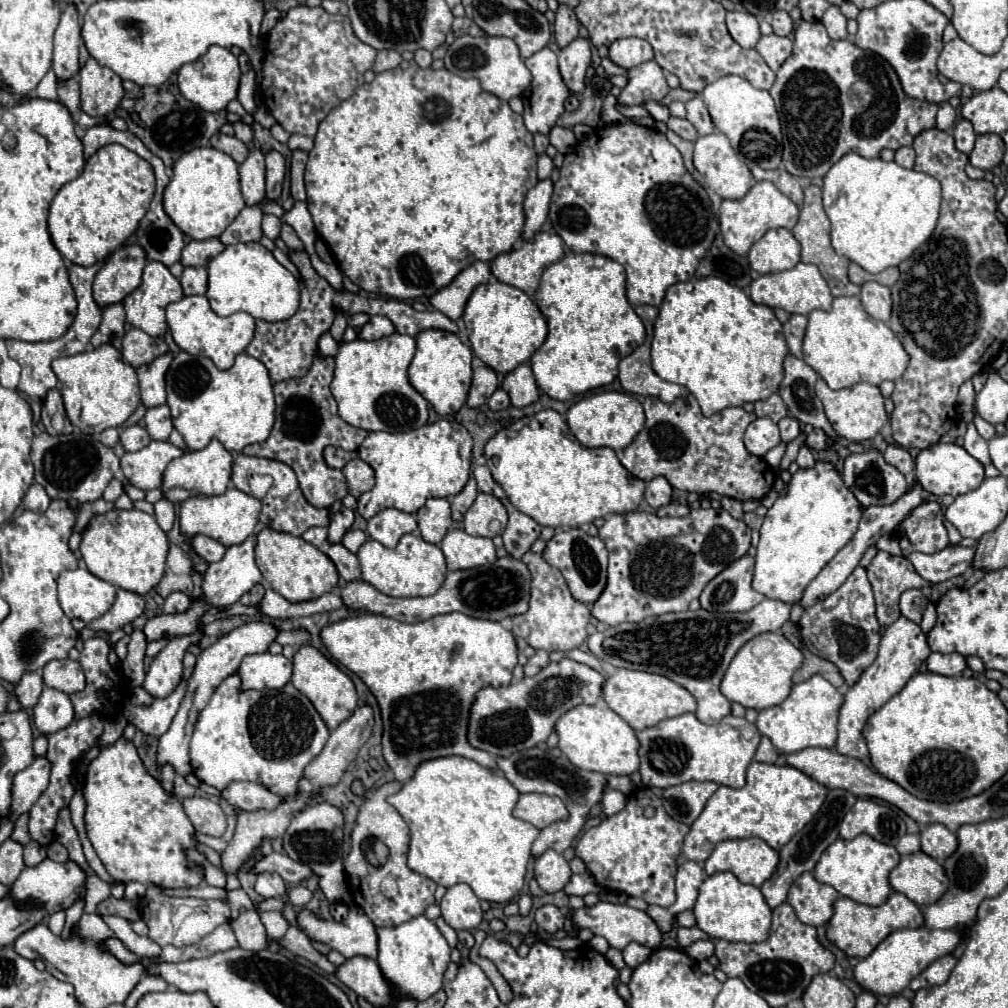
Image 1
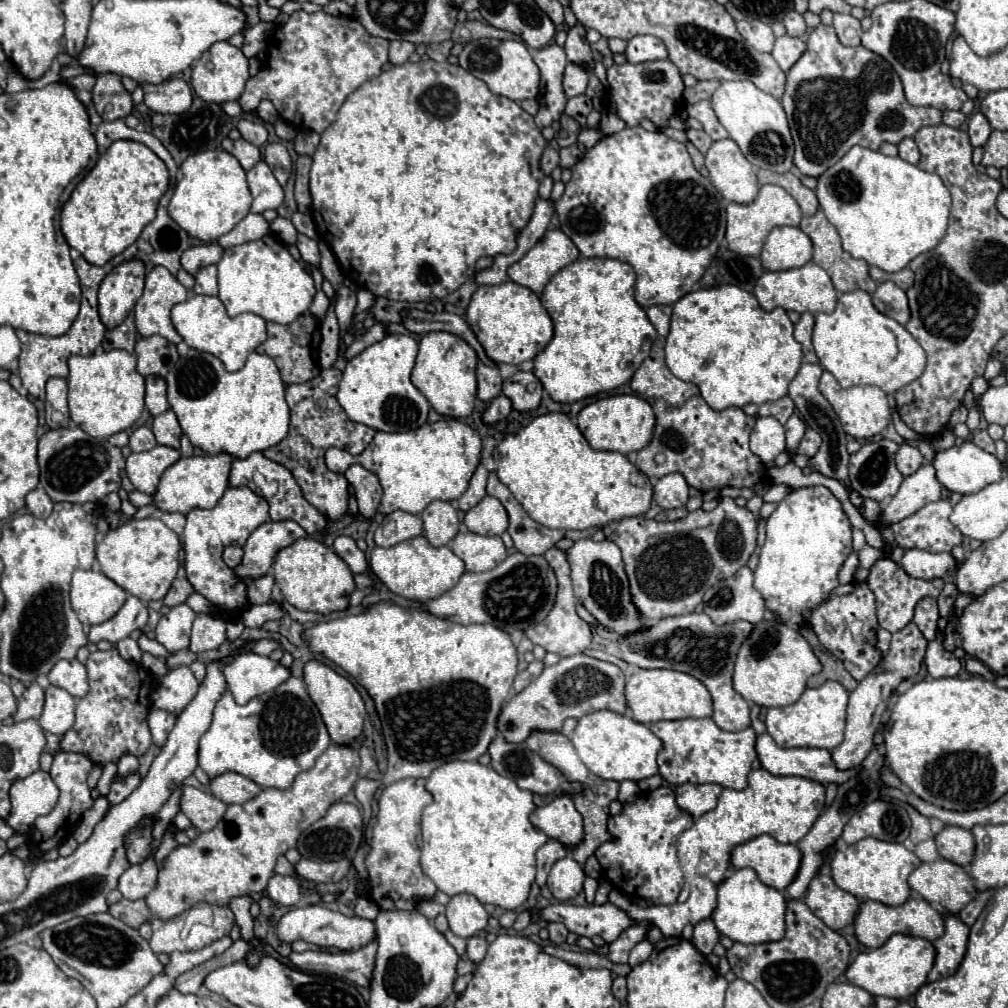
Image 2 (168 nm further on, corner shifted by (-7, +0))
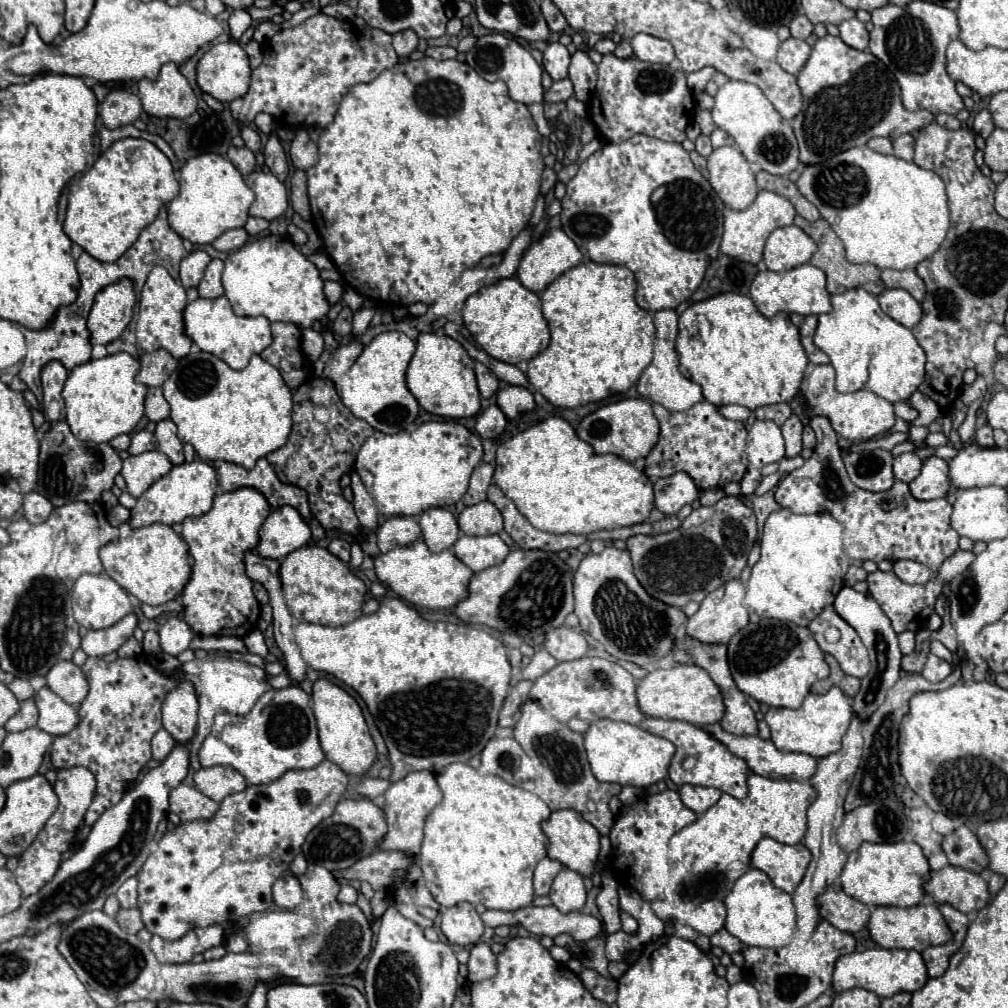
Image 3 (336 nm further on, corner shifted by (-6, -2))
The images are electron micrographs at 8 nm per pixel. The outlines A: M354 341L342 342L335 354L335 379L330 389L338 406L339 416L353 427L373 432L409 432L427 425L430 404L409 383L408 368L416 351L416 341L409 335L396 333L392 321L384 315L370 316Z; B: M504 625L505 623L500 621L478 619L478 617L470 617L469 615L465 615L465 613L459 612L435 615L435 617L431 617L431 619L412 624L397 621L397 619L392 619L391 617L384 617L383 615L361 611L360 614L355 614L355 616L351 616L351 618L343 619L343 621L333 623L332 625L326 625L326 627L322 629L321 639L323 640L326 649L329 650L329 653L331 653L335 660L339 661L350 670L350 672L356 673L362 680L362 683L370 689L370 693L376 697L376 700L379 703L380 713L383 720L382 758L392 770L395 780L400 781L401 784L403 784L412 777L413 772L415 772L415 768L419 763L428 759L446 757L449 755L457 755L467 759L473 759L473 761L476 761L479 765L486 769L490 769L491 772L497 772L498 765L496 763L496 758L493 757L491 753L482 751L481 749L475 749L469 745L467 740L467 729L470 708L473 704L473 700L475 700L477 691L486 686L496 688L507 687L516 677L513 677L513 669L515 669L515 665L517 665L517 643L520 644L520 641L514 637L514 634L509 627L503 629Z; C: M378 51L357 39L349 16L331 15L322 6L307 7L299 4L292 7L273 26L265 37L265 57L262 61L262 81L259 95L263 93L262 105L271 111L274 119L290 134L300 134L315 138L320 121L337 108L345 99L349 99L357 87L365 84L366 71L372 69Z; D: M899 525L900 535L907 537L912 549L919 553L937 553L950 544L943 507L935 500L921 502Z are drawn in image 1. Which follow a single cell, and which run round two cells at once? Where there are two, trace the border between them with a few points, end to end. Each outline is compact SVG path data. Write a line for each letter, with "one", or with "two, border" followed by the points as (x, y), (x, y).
A: two, border (395, 332), (393, 331), (380, 338), (359, 338)
B: one
C: one
D: one

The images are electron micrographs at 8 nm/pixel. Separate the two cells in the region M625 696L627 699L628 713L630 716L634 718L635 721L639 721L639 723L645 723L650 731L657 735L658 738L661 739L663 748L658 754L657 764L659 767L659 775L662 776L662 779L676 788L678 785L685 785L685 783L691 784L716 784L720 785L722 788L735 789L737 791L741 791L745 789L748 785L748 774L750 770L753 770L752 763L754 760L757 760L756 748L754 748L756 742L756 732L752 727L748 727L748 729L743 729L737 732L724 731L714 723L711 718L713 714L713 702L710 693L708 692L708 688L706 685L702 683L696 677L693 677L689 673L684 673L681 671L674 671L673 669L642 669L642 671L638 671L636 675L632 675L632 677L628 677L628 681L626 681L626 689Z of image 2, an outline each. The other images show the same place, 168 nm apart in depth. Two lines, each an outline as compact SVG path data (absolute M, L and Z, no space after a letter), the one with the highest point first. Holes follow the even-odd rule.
M642 669L628 677L625 696L628 713L639 723L655 723L662 720L685 718L711 718L713 702L708 688L689 673L673 669Z
M685 718L685 719L677 719L677 720L662 720L662 721L655 721L655 723L649 723L648 728L650 728L650 731L654 733L654 735L657 735L658 738L661 739L663 748L658 754L657 758L657 764L659 767L659 775L662 776L662 779L666 781L666 783L669 783L673 786L673 788L676 788L678 785L685 785L685 783L691 783L691 784L716 784L720 785L722 788L729 788L729 789L735 789L737 791L741 791L742 789L745 789L748 785L748 774L750 773L750 770L753 770L752 763L754 760L757 760L757 754L756 754L756 748L754 748L755 742L756 742L756 732L752 727L748 727L748 729L743 729L741 731L737 732L730 732L730 731L724 731L714 723L712 718Z

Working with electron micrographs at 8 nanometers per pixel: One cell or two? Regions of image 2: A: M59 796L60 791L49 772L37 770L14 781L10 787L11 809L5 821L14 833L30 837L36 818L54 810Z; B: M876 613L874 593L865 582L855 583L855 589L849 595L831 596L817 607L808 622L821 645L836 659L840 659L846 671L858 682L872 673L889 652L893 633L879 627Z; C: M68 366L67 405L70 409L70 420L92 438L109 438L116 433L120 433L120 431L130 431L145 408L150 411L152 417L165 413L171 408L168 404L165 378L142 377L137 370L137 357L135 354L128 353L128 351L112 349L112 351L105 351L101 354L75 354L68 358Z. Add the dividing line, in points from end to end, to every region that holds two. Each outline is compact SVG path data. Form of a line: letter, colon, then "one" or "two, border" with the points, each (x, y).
A: one
B: two, border (878, 627), (873, 631), (875, 634), (875, 646), (883, 655)
C: two, border (145, 378), (143, 399), (145, 407)

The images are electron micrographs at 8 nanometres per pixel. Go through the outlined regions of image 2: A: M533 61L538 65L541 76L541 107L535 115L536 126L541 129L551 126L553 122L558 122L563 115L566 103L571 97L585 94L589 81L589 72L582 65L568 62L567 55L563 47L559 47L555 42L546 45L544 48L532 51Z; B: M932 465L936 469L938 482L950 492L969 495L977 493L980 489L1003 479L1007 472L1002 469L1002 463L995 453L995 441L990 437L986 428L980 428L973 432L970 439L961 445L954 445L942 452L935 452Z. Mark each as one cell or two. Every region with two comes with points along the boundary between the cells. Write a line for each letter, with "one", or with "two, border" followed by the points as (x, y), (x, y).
A: two, border (568, 62), (564, 67), (562, 75), (563, 93), (568, 98)
B: two, border (970, 438), (975, 444), (993, 454)

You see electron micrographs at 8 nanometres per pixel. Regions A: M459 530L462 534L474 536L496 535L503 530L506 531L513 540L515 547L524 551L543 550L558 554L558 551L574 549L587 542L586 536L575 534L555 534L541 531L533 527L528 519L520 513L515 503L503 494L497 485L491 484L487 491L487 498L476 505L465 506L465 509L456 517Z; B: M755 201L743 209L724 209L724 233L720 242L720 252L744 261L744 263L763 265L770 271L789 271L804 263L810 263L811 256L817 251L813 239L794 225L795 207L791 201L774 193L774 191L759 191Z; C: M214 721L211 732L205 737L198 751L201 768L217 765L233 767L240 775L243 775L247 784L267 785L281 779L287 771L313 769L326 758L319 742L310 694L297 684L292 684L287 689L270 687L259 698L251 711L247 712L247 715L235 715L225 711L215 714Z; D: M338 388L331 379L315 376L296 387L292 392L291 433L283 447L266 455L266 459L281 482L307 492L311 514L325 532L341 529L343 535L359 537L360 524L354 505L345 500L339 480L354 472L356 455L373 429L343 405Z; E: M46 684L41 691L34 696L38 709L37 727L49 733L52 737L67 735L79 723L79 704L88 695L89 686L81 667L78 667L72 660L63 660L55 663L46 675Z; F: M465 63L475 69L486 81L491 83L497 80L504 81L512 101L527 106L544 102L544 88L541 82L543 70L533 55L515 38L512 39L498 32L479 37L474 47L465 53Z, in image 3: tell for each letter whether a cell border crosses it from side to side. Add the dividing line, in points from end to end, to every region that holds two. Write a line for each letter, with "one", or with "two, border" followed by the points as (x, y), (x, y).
A: two, border (486, 500), (500, 513), (504, 529)
B: two, border (793, 224), (778, 226), (768, 236), (764, 242), (761, 264)
C: one
D: one
E: two, border (45, 686), (48, 686), (66, 702), (76, 707)
F: one

